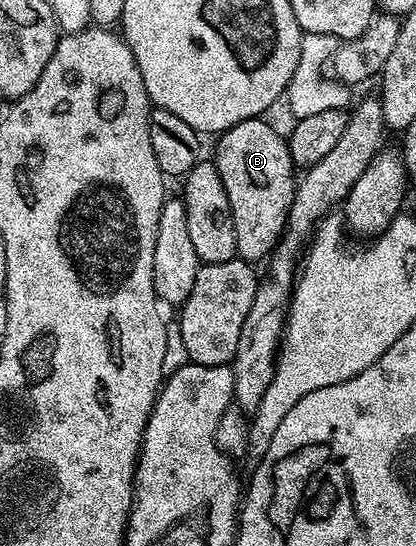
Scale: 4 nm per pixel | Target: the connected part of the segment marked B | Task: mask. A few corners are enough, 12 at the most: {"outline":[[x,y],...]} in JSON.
{"outline":[[267,118],[223,132],[214,162],[236,254],[276,250],[296,196],[288,140]]}

